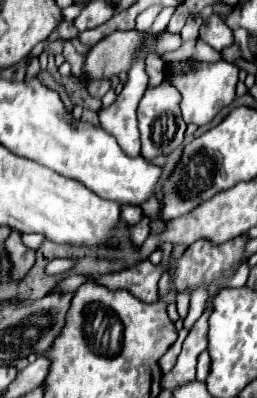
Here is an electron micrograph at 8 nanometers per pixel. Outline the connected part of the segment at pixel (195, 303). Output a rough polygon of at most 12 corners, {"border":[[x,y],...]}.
{"border":[[207,284],[190,296],[189,311],[183,322],[192,328],[205,309]]}

